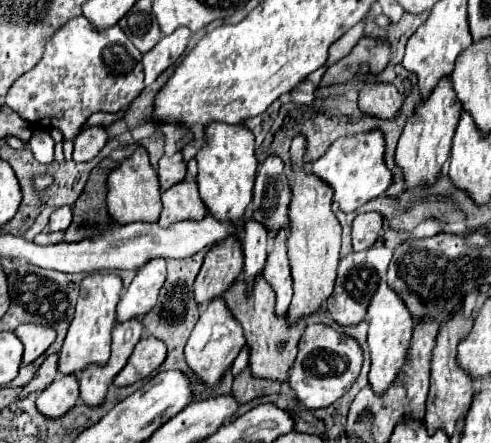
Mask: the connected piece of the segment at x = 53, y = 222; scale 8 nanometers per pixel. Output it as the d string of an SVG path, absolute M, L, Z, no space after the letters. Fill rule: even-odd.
M63 205L51 213L49 219L49 231L65 231L71 223L71 207Z

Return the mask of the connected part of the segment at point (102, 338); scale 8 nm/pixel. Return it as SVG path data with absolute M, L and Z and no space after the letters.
M91 273L81 281L81 293L75 309L75 317L69 325L67 337L59 351L59 371L61 373L79 373L89 363L107 363L111 347L111 329L115 323L115 305L121 297L123 281L115 273Z

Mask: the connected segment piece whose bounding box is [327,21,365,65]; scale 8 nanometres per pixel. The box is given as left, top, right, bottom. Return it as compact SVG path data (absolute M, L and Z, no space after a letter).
M365 21L357 23L353 29L349 29L341 39L337 39L331 49L329 49L329 59L327 59L327 65L333 65L335 61L343 59L345 55L349 55L349 51L357 45L357 41L365 35Z

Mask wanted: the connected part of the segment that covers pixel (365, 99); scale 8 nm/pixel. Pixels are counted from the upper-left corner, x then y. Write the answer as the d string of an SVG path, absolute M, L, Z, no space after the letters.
M375 81L363 83L359 89L359 109L367 115L391 119L399 113L405 95L401 95L393 83Z

